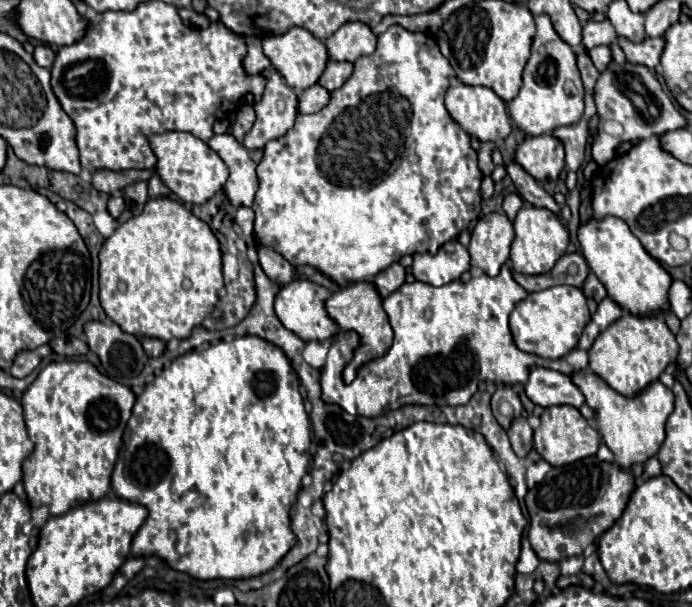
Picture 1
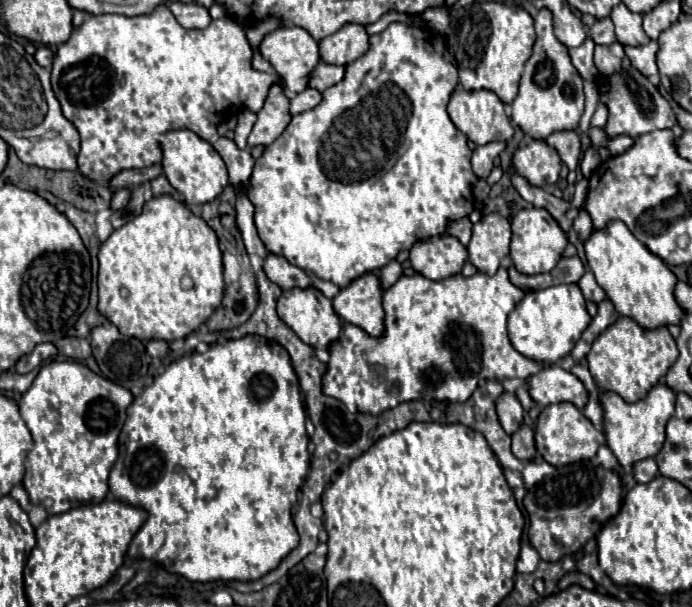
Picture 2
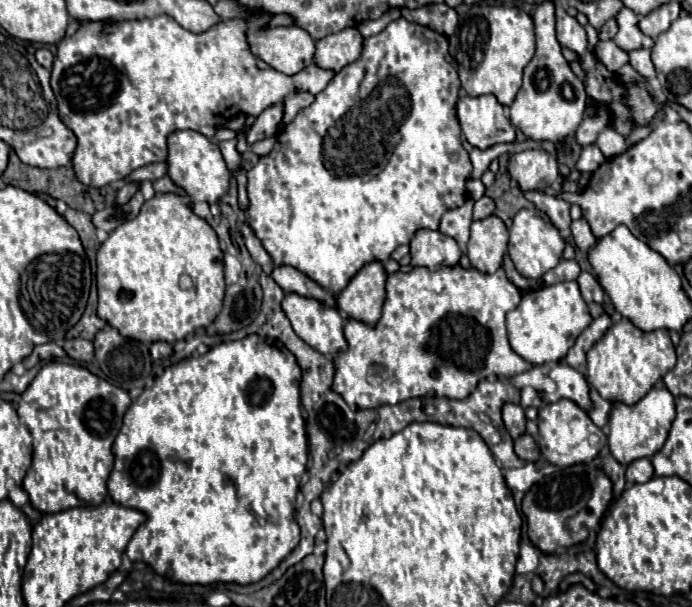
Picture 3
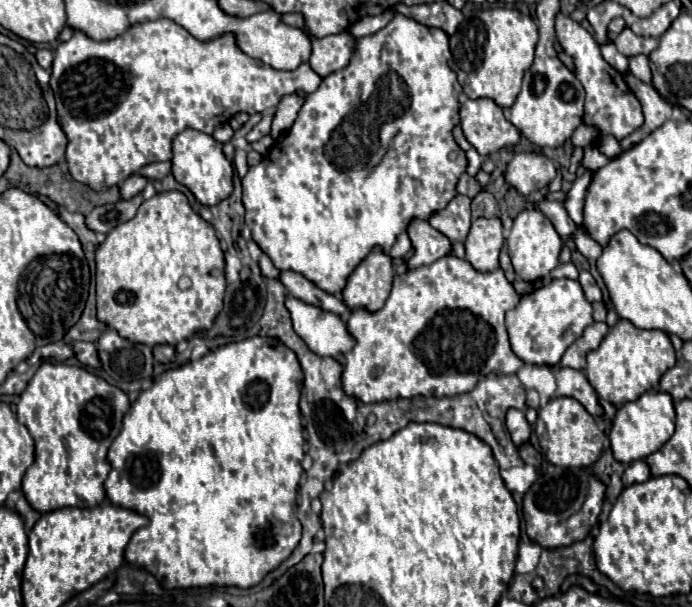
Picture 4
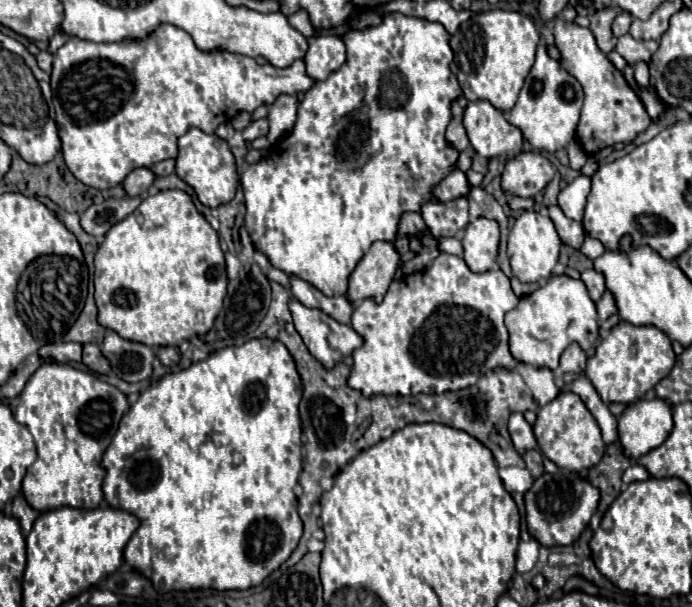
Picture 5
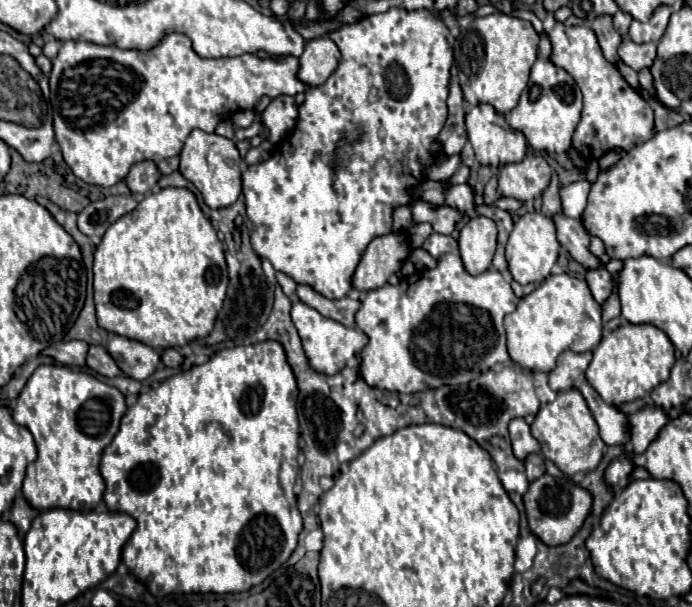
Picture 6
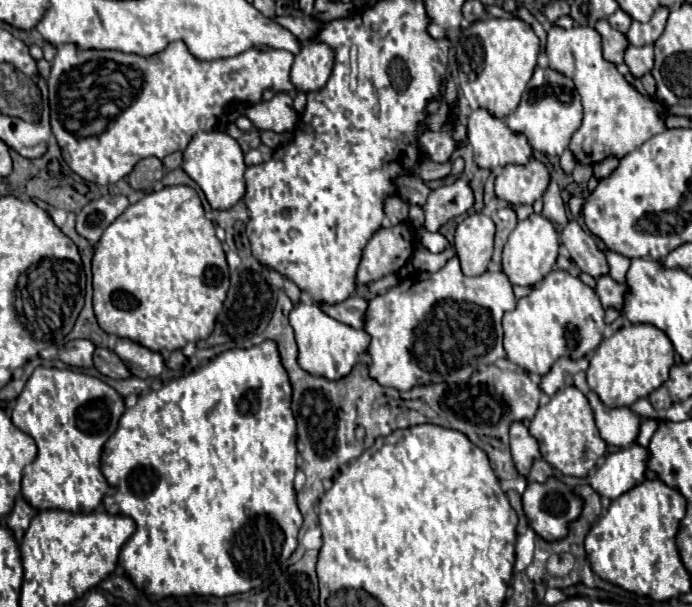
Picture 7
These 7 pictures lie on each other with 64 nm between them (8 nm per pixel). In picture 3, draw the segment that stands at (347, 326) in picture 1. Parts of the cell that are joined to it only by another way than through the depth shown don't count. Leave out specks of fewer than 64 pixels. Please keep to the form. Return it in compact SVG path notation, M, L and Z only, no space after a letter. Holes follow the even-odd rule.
M372 260L362 266L348 286L338 294L338 310L344 310L350 318L376 324L386 298L386 270L380 260Z

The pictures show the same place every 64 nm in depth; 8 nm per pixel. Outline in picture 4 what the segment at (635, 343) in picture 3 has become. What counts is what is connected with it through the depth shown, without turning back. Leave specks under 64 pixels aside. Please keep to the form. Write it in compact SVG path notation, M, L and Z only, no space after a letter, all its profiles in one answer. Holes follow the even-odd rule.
M620 320L614 328L610 328L600 348L588 352L586 358L588 364L584 368L584 374L588 382L594 386L602 400L610 400L616 406L638 400L640 394L652 390L666 374L666 370L670 370L676 364L676 352L666 332L640 330L628 320Z

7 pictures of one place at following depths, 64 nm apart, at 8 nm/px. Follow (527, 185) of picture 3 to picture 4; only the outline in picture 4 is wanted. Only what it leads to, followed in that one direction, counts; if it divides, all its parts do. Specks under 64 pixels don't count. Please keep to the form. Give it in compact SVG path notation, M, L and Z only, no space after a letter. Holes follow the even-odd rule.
M516 152L506 168L506 182L522 196L546 188L556 176L556 166L540 152Z

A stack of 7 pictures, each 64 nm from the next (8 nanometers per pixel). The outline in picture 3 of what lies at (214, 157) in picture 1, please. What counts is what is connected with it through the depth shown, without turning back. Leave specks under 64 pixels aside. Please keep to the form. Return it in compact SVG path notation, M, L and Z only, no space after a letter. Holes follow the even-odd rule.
M196 130L172 132L168 138L168 176L188 192L192 202L218 202L230 188L230 170L220 154L218 144Z

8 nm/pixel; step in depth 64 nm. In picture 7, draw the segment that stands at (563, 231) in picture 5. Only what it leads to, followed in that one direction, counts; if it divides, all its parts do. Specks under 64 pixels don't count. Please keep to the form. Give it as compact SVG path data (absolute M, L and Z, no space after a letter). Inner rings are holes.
M570 222L568 228L560 232L560 240L584 274L590 274L592 278L608 274L608 262L604 252L596 244L596 238L590 232L582 230L576 222Z

